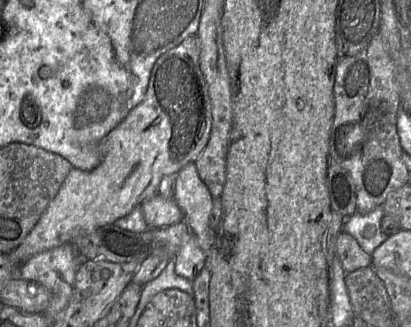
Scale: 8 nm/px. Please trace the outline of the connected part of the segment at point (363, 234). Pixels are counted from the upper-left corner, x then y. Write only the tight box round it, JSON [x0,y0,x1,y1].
[342,206,388,255]

